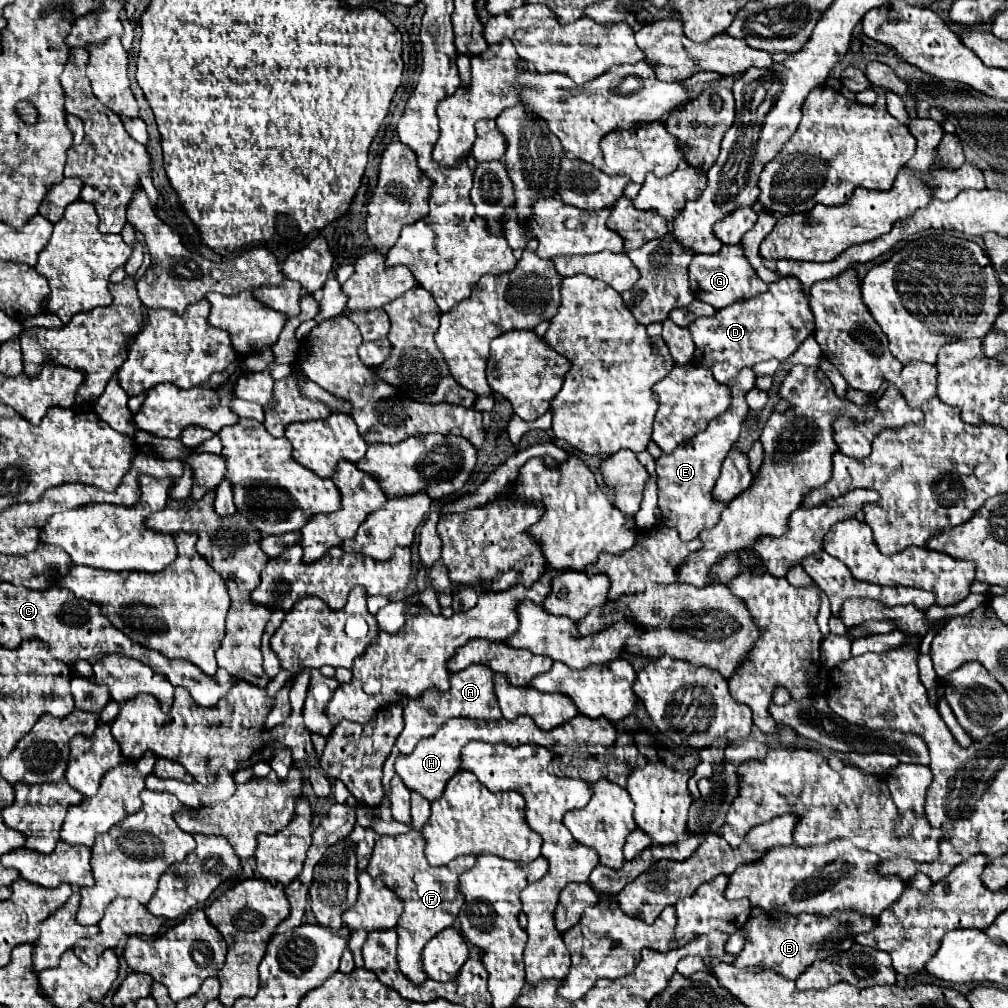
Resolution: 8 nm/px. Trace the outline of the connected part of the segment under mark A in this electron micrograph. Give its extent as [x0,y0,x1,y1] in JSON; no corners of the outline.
[402,665,500,739]

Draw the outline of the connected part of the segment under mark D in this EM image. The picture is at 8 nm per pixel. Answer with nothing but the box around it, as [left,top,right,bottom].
[688,277,814,383]

